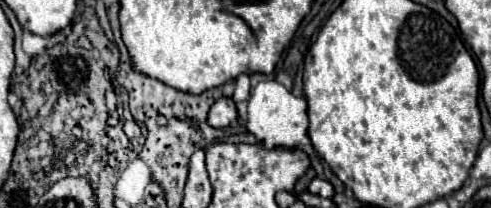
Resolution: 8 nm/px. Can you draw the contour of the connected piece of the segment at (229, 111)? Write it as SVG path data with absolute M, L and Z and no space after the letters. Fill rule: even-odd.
M227 97L217 99L217 103L213 103L213 107L209 109L209 115L207 115L207 123L213 129L229 127L231 121L235 121L235 119L237 119L235 103L233 103L233 99L227 99Z

